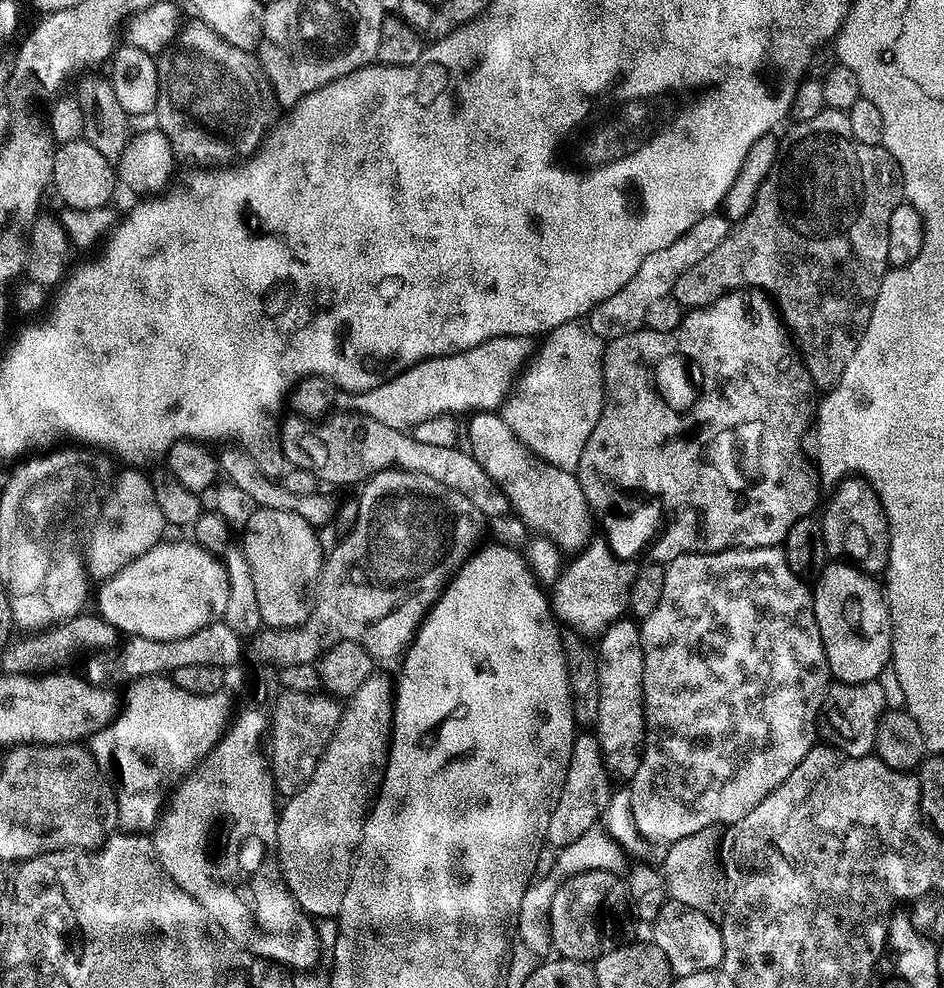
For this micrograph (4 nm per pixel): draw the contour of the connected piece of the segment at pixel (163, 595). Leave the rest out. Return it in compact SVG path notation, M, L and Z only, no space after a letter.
M185 538L185 540L172 540L169 544L156 544L153 548L152 545L145 547L141 556L135 556L117 576L112 576L111 579L103 581L99 588L100 608L98 608L98 614L103 620L110 622L110 626L114 626L117 633L123 634L125 637L141 636L155 640L173 640L174 638L186 638L186 634L194 634L196 630L202 630L207 624L212 624L215 620L223 617L227 602L228 578L225 565L213 553L206 551L202 546L198 546L191 539Z

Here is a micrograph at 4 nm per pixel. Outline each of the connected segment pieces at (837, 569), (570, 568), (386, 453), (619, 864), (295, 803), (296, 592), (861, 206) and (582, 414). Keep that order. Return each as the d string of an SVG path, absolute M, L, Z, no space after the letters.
M829 562L814 581L814 618L822 634L829 673L839 683L857 684L880 680L892 658L892 623L885 593L869 573L853 564Z
M593 538L579 554L560 569L560 577L550 585L552 615L567 631L583 638L599 638L615 620L628 612L628 591L633 569L616 558L604 538Z
M337 411L318 423L304 420L292 414L283 421L278 441L287 462L293 468L310 470L317 481L328 484L363 485L374 474L399 470L426 474L434 482L442 482L444 488L470 498L481 516L491 518L509 511L508 499L482 466L474 459L471 451L457 446L429 446L418 442L407 431L400 431L385 423L374 421L358 412Z
M604 826L586 830L586 834L582 834L582 838L578 838L578 842L572 842L559 849L555 855L556 865L552 868L552 876L546 877L545 880L537 879L529 884L526 894L522 894L522 906L518 910L514 921L515 935L516 932L520 935L517 936L519 943L530 946L530 950L534 950L534 954L538 958L547 957L553 951L550 910L552 909L557 887L571 879L572 876L578 876L583 872L602 870L603 872L620 874L625 871L623 868L626 853Z
M373 674L366 678L354 690L354 694L347 697L340 714L338 726L334 730L330 742L324 747L324 753L314 770L314 774L308 779L306 786L302 786L302 790L298 790L298 794L287 797L279 809L276 821L276 855L280 857L280 872L284 876L286 886L292 892L293 898L298 902L298 906L302 906L302 910L313 918L319 918L319 916L336 918L339 917L342 910L342 898L346 898L346 886L350 886L350 874L352 873L352 864L356 860L356 849L360 847L360 840L364 837L364 821L375 801L377 792L380 790L380 781L384 779L384 767L388 764L388 741L392 739L393 703L394 684L391 679L388 681L386 677L379 676L379 674Z
M255 507L253 513L250 514L249 521L246 522L242 531L242 537L244 537L242 551L246 562L249 563L250 574L253 575L255 597L258 600L258 614L260 615L261 625L264 628L296 628L307 618L310 611L310 593L317 583L320 568L324 565L324 557L326 555L325 549L320 549L320 540L316 536L319 536L317 529L312 528L310 522L305 522L304 519L298 518L298 514L290 514L290 510L270 510L269 508Z
M825 107L824 111L814 114L814 118L801 120L791 126L793 128L785 136L779 137L780 149L776 155L776 161L770 174L766 174L766 182L762 182L762 186L758 190L758 198L754 198L754 206L750 206L750 214L746 214L746 218L735 221L729 227L726 238L722 238L720 245L711 254L706 254L706 258L700 259L696 265L690 266L690 270L686 270L686 274L682 274L682 278L678 278L678 282L674 282L672 297L683 308L691 310L710 306L715 300L722 298L726 292L733 290L759 288L767 292L780 313L784 327L788 329L798 345L798 351L804 359L804 365L810 374L813 385L819 391L821 388L821 393L827 394L840 385L840 379L846 370L846 362L850 362L850 358L854 358L854 350L858 350L862 334L870 322L870 314L876 305L878 286L882 286L882 278L888 273L890 267L888 262L890 218L894 215L894 210L898 210L898 206L905 199L904 179L900 173L900 167L896 165L896 160L884 147L866 146L866 142L858 142L858 138L854 138L850 134L850 118L847 111Z
M573 322L558 326L539 341L534 355L520 372L502 405L503 415L521 443L538 459L567 472L578 466L582 458L582 446L586 446L604 409L604 346L605 341L593 334L587 323Z

